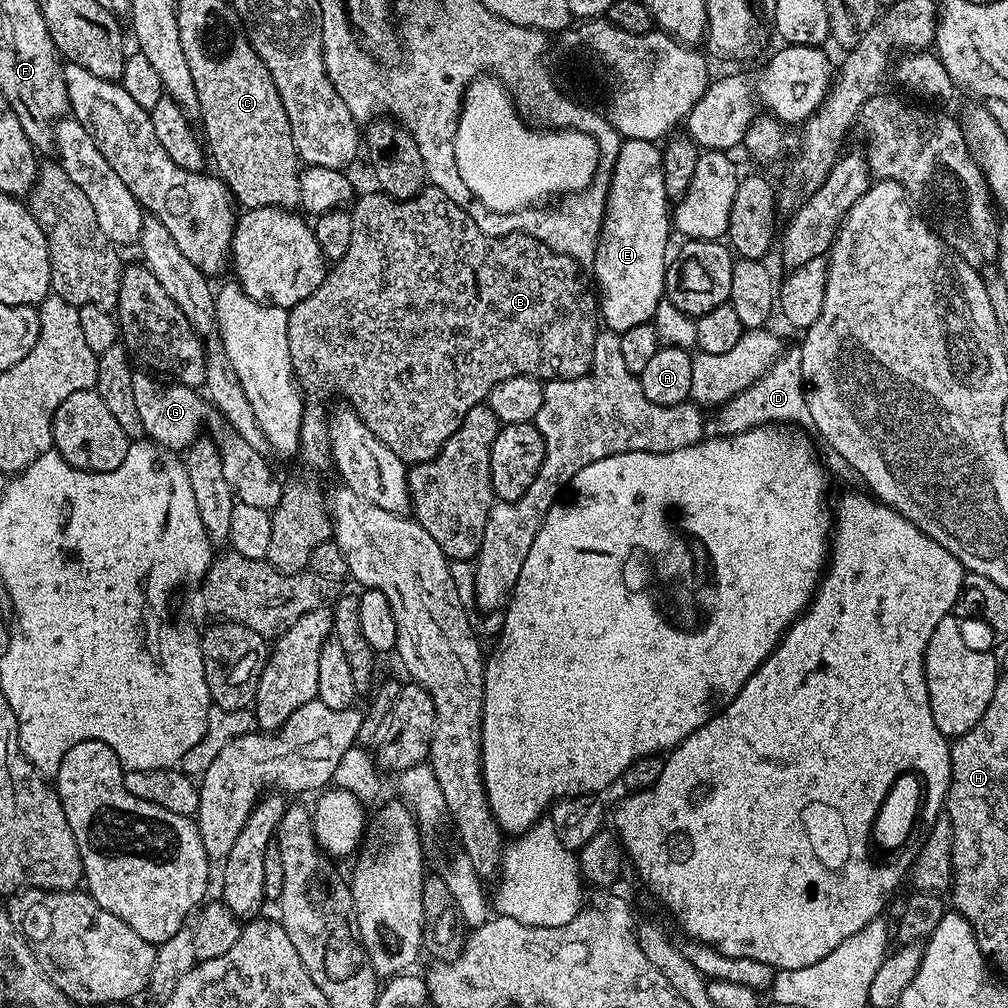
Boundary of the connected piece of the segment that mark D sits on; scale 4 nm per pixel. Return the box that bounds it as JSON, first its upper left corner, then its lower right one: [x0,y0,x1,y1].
[707,347,809,437]

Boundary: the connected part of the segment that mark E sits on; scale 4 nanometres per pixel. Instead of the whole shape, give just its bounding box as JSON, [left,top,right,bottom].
[592,140,670,334]

